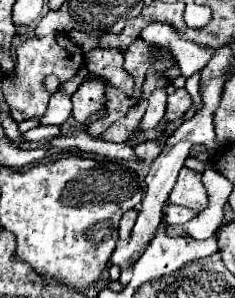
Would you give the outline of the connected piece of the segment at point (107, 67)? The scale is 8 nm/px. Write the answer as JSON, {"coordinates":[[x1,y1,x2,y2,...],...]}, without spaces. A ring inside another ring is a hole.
{"coordinates":[[92,49,86,53,86,69,90,73,96,73,116,89,120,89,126,95,132,95,134,91,134,79,124,69,124,51,120,49]]}

